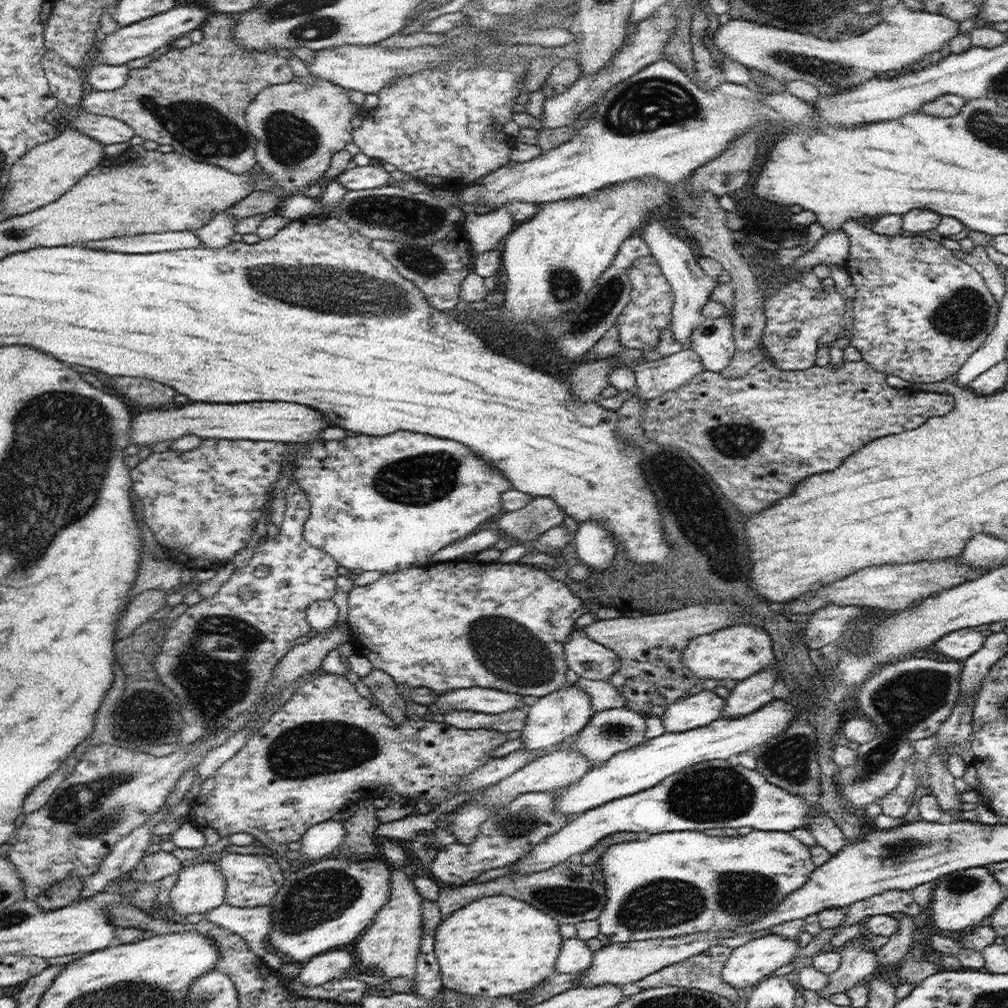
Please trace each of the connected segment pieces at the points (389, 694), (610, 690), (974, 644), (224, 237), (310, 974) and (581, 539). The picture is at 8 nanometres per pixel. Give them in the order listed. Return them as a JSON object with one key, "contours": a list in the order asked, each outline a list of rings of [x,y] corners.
{"contours":[[[[373,668],[370,674],[362,678],[362,682],[370,688],[384,714],[397,725],[406,718],[406,701],[398,695],[397,684],[387,672]]],[[[580,677],[578,682],[572,685],[583,688],[589,694],[594,712],[620,708],[626,704],[622,693],[615,686],[612,686],[608,679],[588,680]]],[[[975,627],[961,628],[949,632],[946,636],[937,640],[935,645],[942,654],[964,661],[982,648],[987,634]]],[[[228,211],[221,212],[205,224],[200,230],[192,230],[206,248],[222,248],[232,242],[232,236],[236,234],[236,220]]],[[[334,949],[308,959],[294,980],[306,986],[320,986],[332,979],[339,979],[340,975],[352,967],[352,963],[350,952]]],[[[599,522],[579,524],[572,542],[581,562],[592,570],[608,568],[616,554],[616,540],[612,539],[610,532],[606,532],[606,528]]]]}

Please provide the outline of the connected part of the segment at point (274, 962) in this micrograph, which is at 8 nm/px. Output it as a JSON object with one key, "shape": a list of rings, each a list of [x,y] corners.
{"shape":[[[221,904],[205,912],[204,916],[219,927],[227,928],[240,936],[248,948],[264,959],[270,968],[278,971],[283,966],[282,958],[267,952],[264,946],[266,937],[272,928],[271,905],[261,907],[238,908],[230,904]]]}

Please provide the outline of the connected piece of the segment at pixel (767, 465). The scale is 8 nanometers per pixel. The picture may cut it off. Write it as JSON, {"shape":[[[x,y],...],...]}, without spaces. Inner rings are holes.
{"shape":[[[768,357],[759,362],[746,375],[741,378],[725,378],[721,373],[705,370],[692,380],[681,386],[678,390],[672,390],[664,393],[656,398],[646,401],[642,413],[643,419],[640,426],[643,428],[646,440],[657,442],[658,444],[679,446],[690,453],[694,460],[698,460],[698,464],[716,480],[716,484],[720,484],[720,490],[726,494],[726,498],[746,516],[758,514],[760,510],[768,508],[772,504],[776,504],[776,500],[782,500],[786,496],[790,496],[794,492],[794,488],[802,483],[808,476],[822,474],[824,472],[832,472],[840,467],[842,460],[848,458],[850,454],[861,450],[862,446],[866,446],[871,440],[888,436],[891,434],[900,434],[918,428],[924,424],[932,416],[947,415],[955,407],[955,398],[952,395],[914,390],[913,388],[893,388],[886,383],[886,376],[882,372],[878,372],[863,360],[856,362],[843,361],[836,367],[831,364],[818,367],[812,365],[806,370],[783,371],[780,370]]]}

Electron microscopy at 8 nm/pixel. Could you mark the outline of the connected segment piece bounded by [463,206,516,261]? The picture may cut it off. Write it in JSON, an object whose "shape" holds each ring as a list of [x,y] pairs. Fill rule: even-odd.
{"shape":[[[504,206],[498,208],[498,210],[490,210],[484,214],[477,213],[474,208],[466,208],[465,211],[466,220],[464,225],[468,242],[471,244],[471,258],[476,261],[477,256],[480,256],[483,252],[488,252],[496,247],[498,242],[502,238],[506,238],[511,234],[516,227],[516,223],[512,219],[510,212],[506,210]]]}

